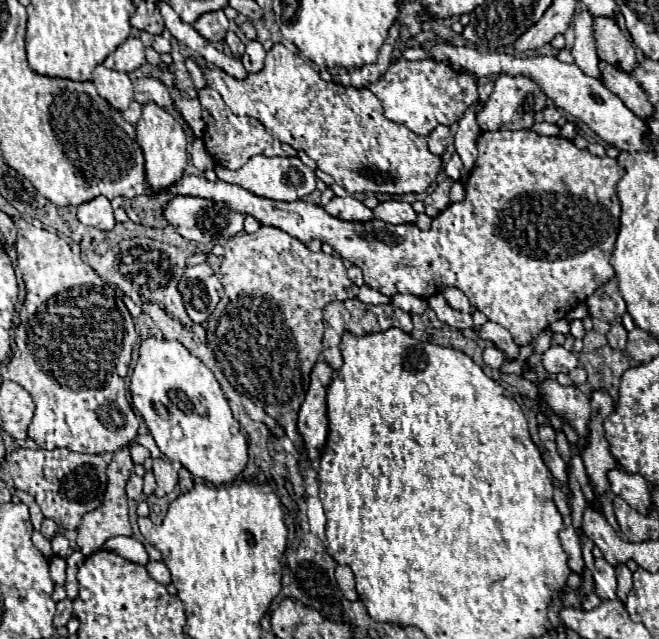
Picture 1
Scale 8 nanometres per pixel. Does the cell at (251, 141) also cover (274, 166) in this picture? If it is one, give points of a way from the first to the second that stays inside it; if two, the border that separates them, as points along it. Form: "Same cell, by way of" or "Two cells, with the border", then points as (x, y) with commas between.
Two cells, with the border (216, 166), (221, 165), (228, 169), (238, 170), (254, 155), (265, 155), (266, 157), (298, 156)

